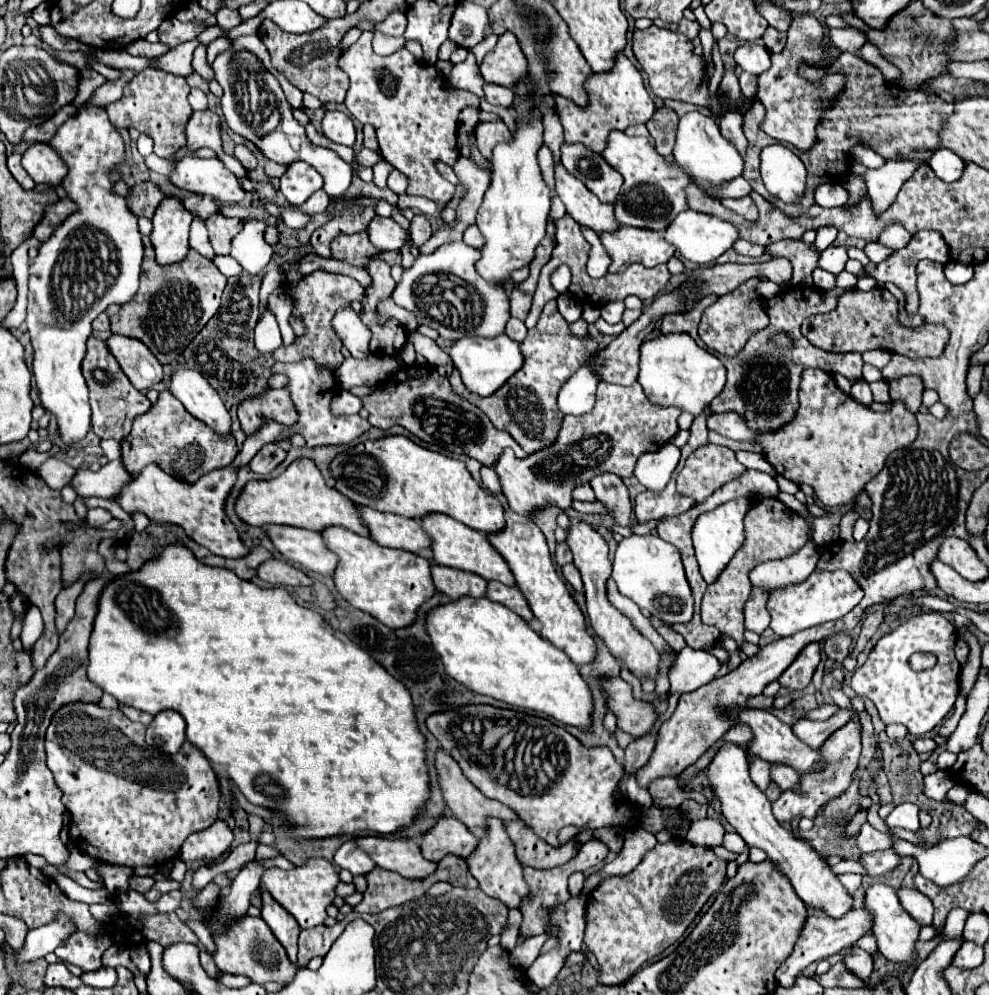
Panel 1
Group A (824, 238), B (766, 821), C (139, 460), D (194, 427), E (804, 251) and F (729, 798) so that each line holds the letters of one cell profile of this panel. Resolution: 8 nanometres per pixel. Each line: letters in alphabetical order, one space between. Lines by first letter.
A
B F
C D
E

